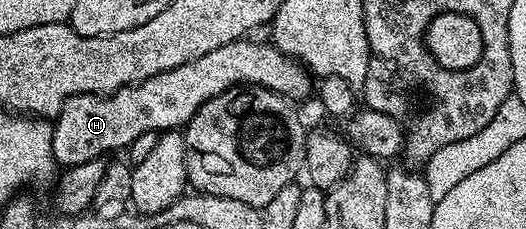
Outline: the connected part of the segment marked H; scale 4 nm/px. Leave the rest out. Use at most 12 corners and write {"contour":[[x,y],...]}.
{"contour":[[252,40],[79,94],[52,127],[57,167],[183,128],[214,96],[314,90],[297,59]]}

